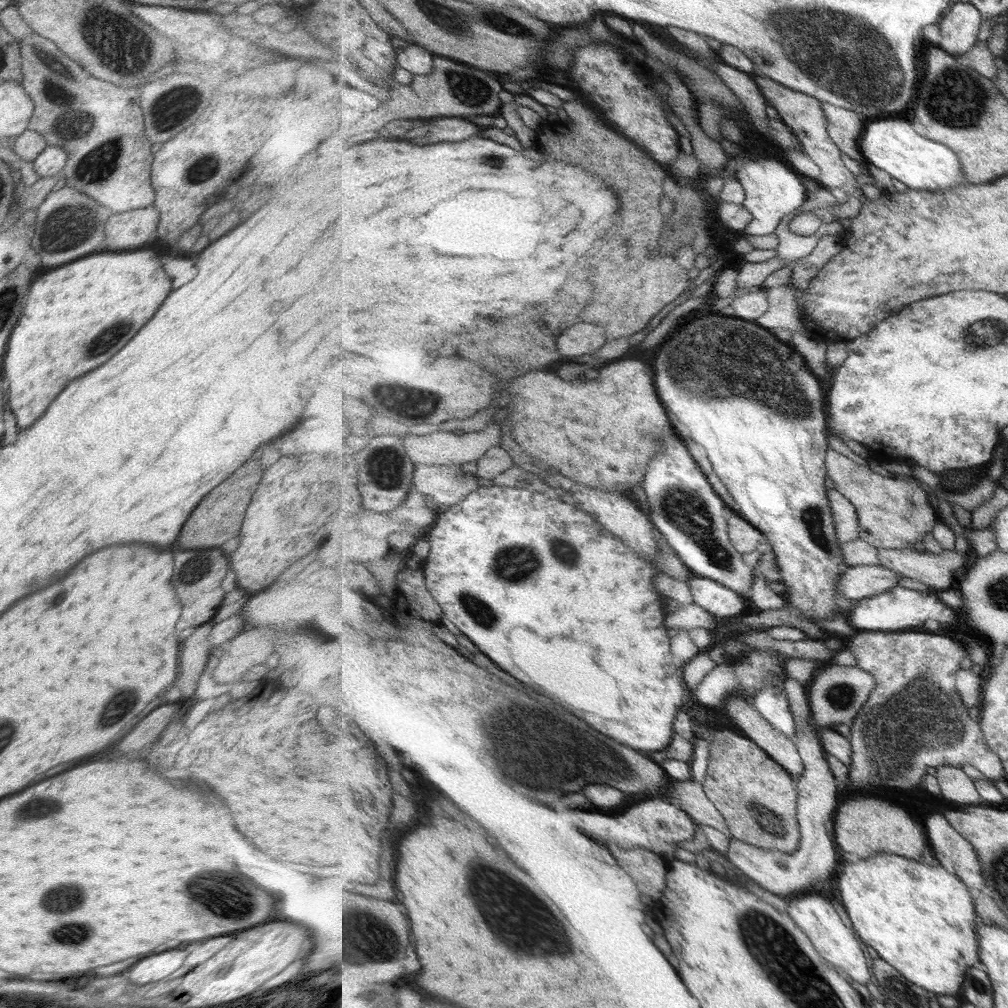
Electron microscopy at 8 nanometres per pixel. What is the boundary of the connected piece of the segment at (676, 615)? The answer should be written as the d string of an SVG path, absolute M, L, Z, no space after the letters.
M695 602L687 606L680 606L678 611L667 615L667 629L669 631L673 628L686 628L687 630L691 628L706 628L715 632L719 626L721 624L717 622L715 615Z

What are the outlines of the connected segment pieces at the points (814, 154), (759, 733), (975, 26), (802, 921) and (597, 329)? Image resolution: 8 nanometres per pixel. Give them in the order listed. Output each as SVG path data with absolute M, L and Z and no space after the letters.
M755 73L754 79L768 100L768 104L777 109L779 118L792 128L795 136L802 142L804 152L821 167L822 175L819 180L821 186L827 187L827 189L839 188L845 191L847 195L860 197L861 204L865 203L867 196L861 194L858 189L857 176L853 172L849 172L849 168L845 166L843 151L837 146L837 143L830 135L828 128L829 120L823 110L822 102L813 95L803 94L799 90L791 90L789 87L777 82L776 79L769 78L760 73Z
M737 692L729 697L724 708L726 708L728 717L736 723L739 730L742 730L741 734L743 736L756 742L757 746L760 746L767 754L770 754L778 763L781 763L781 766L784 766L793 777L797 778L801 776L805 770L805 765L797 749L796 740L785 736L783 732L779 732L779 730L758 711L753 699L745 698L745 696L741 696L739 692Z
M957 1L939 23L942 37L937 46L952 55L969 54L979 40L982 22L983 15L976 6L970 2Z
M815 893L793 896L787 913L805 931L805 934L808 934L821 957L832 962L835 967L844 970L860 984L867 984L871 980L871 972L869 972L861 942L857 940L853 930L849 926L845 926L845 922L839 918L837 910L833 908L829 899Z
M583 321L566 328L558 339L558 349L566 358L595 354L607 344L607 330L604 326L589 324Z

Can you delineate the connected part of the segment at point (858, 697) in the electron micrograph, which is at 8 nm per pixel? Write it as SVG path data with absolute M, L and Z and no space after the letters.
M827 664L816 675L810 690L810 709L812 724L817 731L827 727L834 728L836 724L852 723L860 714L863 706L869 701L871 693L876 689L877 680L873 674L855 666L839 666Z

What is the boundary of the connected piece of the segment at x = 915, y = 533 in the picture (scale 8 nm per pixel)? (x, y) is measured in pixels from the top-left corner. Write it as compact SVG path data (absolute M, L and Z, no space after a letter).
M833 449L827 453L826 463L828 476L835 484L835 488L844 494L855 506L860 518L860 539L876 546L878 549L912 548L915 542L922 542L930 532L934 532L935 525L941 520L938 512L927 494L919 484L907 480L899 480L888 474L878 474L876 467L862 466L853 462Z

